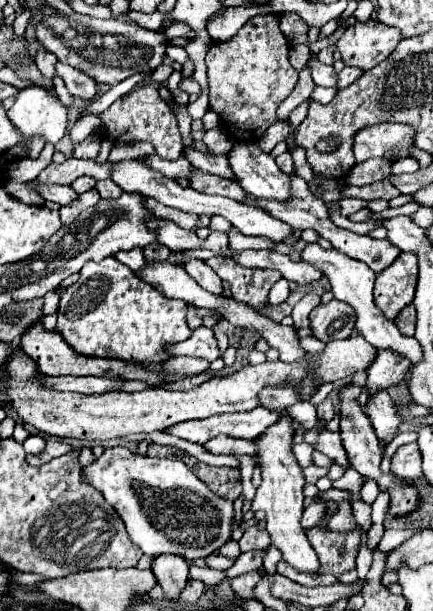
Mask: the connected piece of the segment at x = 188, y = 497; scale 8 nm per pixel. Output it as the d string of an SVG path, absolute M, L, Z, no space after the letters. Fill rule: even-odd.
M114 446L82 468L82 480L104 494L106 502L124 520L130 540L144 554L180 554L188 560L206 558L230 538L232 502L212 494L182 460L138 456L126 446Z

